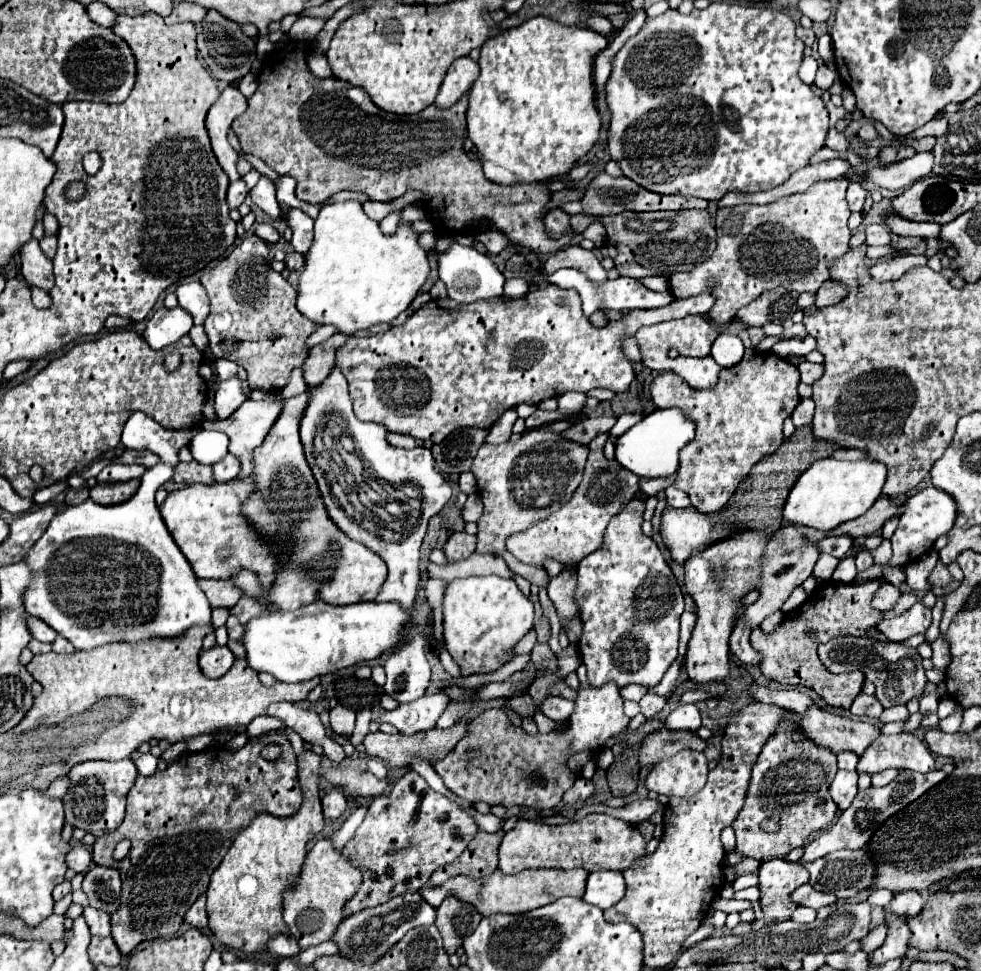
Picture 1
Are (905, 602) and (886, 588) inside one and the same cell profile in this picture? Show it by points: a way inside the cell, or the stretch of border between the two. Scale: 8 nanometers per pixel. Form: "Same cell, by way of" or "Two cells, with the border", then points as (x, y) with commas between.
Two cells, with the border (886, 614), (887, 611), (892, 611), (896, 607), (896, 604), (898, 603), (898, 600), (901, 598), (902, 595)

